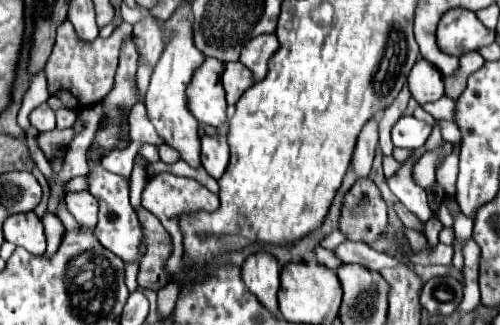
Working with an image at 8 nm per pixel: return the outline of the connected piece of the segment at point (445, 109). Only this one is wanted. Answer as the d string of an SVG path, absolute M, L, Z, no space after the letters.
M442 96L440 100L436 102L428 102L428 104L422 104L422 108L432 114L436 120L440 118L446 118L446 120L454 120L454 100L450 100L448 96Z

